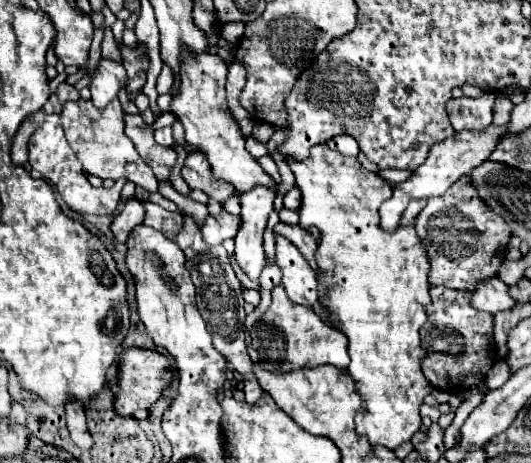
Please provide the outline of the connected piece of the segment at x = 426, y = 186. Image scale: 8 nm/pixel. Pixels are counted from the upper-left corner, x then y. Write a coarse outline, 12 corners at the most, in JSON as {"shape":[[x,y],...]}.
{"shape":[[462,130],[432,146],[396,184],[380,226],[394,232],[410,200],[442,196],[508,132]]}

